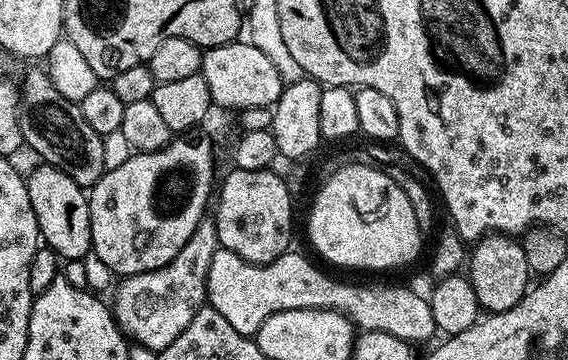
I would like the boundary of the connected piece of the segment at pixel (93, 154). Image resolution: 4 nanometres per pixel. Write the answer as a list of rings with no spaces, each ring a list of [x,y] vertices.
[[[46,71],[31,72],[21,80],[19,90],[19,121],[24,145],[35,151],[36,157],[44,164],[65,170],[73,182],[90,190],[103,177],[109,167],[107,152],[103,149],[104,137],[89,127],[81,115],[78,103],[61,98],[57,86],[47,77]]]

